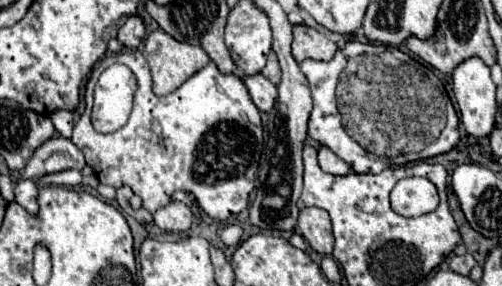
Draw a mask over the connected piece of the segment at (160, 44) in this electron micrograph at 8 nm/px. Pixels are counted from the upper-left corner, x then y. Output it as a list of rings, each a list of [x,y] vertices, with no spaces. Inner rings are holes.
[[[157,29],[153,31],[143,47],[143,55],[151,67],[151,75],[153,75],[153,93],[155,95],[167,95],[171,91],[175,91],[179,85],[183,85],[191,75],[195,75],[197,71],[201,71],[207,63],[209,63],[209,55],[197,47],[197,45],[187,45],[187,43],[179,43],[175,41],[171,35],[167,35],[165,31]]]

